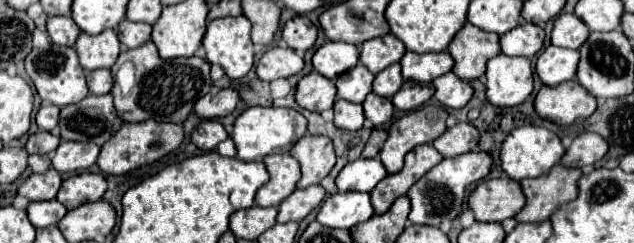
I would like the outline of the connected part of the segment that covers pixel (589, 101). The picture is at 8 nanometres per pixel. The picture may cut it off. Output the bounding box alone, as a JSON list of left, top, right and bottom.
[534,79,596,125]

